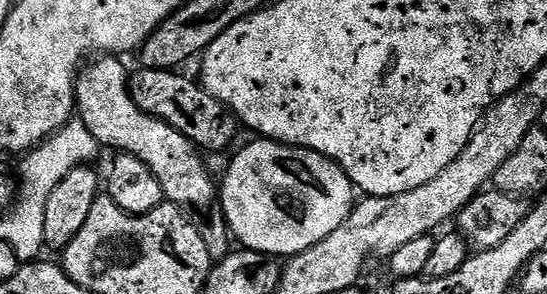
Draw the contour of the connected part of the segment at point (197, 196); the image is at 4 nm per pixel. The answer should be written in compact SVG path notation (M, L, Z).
M100 57L97 59L100 60L93 67L85 66L76 77L75 114L82 121L82 125L86 125L86 129L90 129L90 133L94 133L101 148L113 147L113 152L132 155L142 165L146 165L146 169L150 169L150 173L154 173L158 185L162 185L165 200L179 207L181 213L186 217L186 221L190 221L190 225L194 225L194 229L198 229L198 237L202 237L202 241L206 244L206 253L210 253L213 261L224 259L230 250L230 232L228 222L222 213L218 183L215 178L212 180L212 175L208 172L207 165L204 164L205 156L187 137L178 133L178 129L174 129L174 125L166 125L166 121L162 121L158 117L150 117L150 113L138 109L138 105L132 99L130 71L120 64L119 58Z

